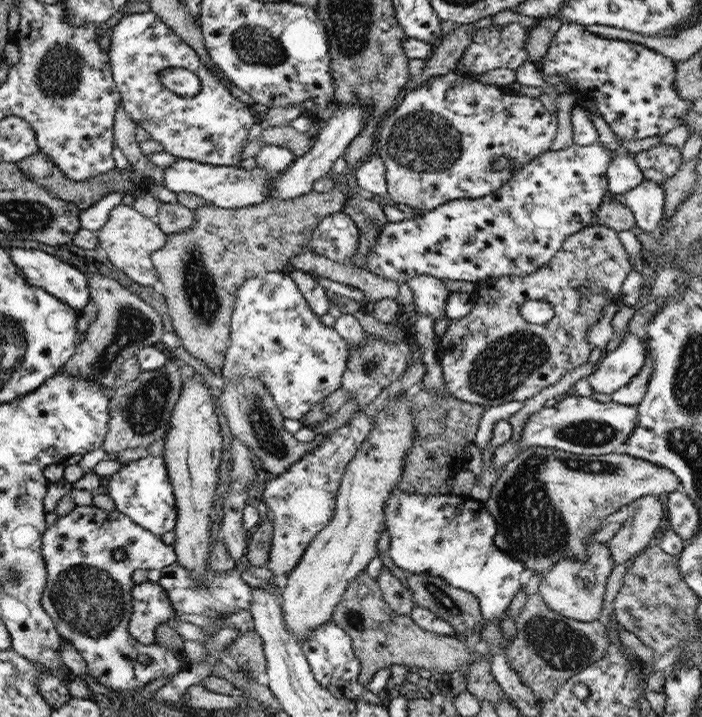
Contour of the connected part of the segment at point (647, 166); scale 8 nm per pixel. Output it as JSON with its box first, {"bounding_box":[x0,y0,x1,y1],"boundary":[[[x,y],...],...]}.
{"bounding_box":[634,143,683,183],"boundary":[[[664,143],[634,154],[634,159],[643,178],[660,183],[677,174],[683,163],[682,149]]]}

